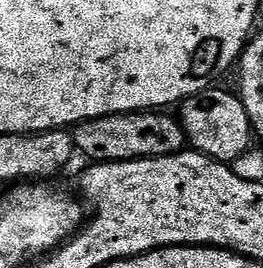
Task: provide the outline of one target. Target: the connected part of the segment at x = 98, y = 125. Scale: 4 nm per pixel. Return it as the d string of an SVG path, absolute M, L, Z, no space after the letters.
M149 110L147 112L123 112L117 116L103 116L86 120L71 129L72 146L80 152L88 162L107 162L113 164L119 160L150 160L154 156L172 156L175 152L185 151L184 128L175 115L167 116L164 110Z

